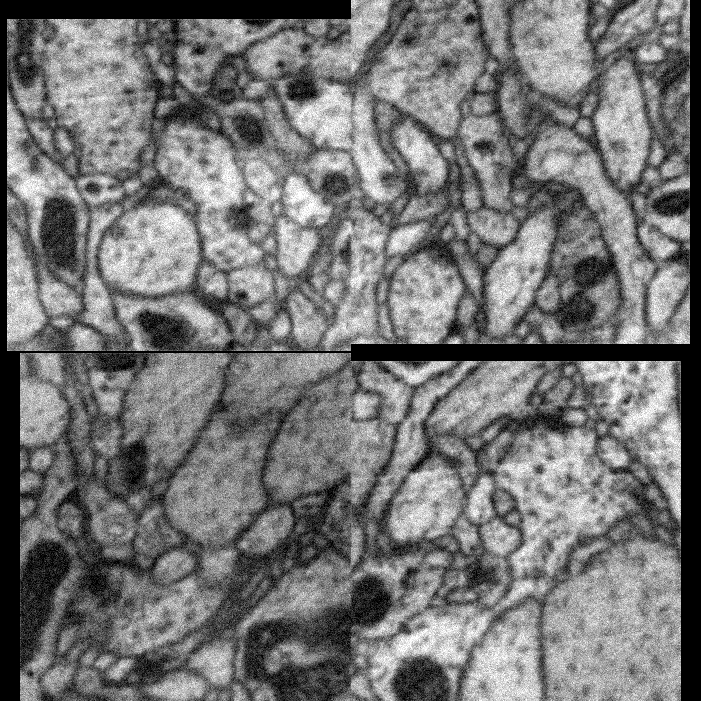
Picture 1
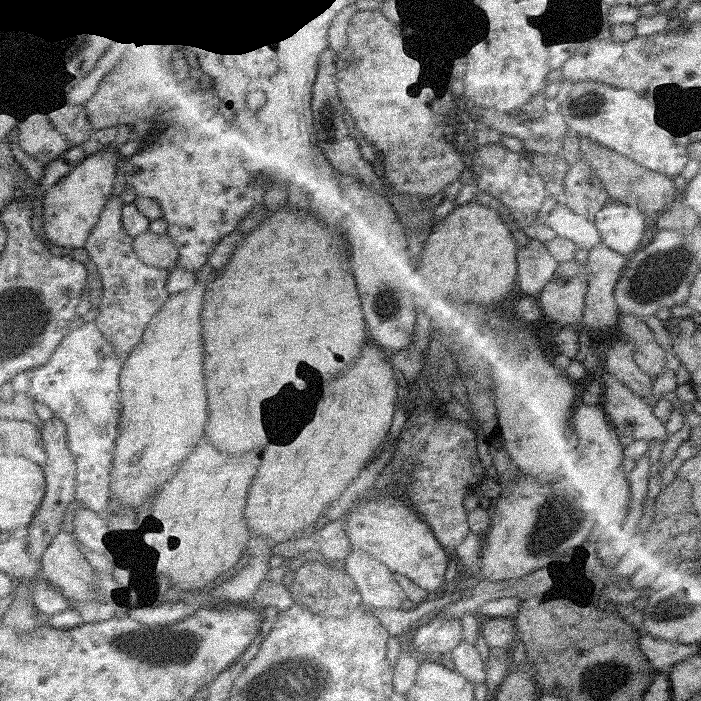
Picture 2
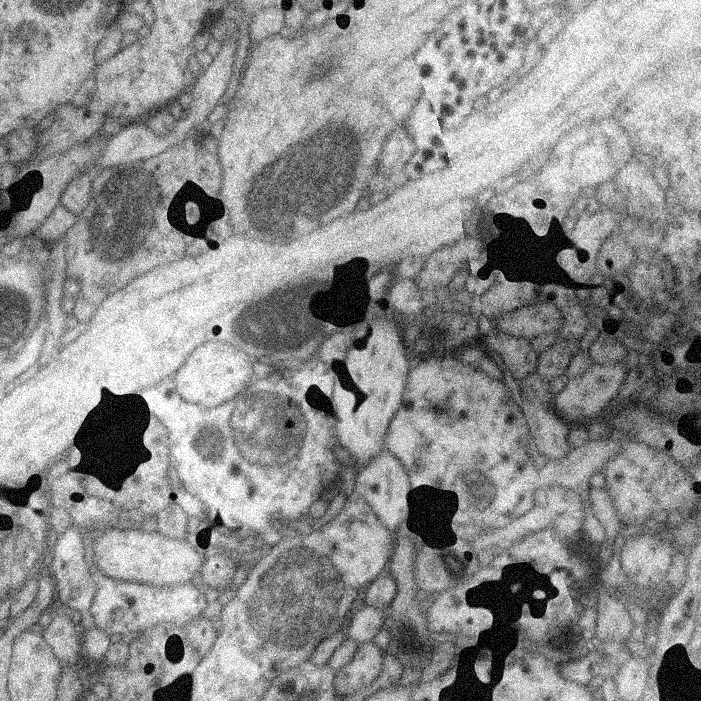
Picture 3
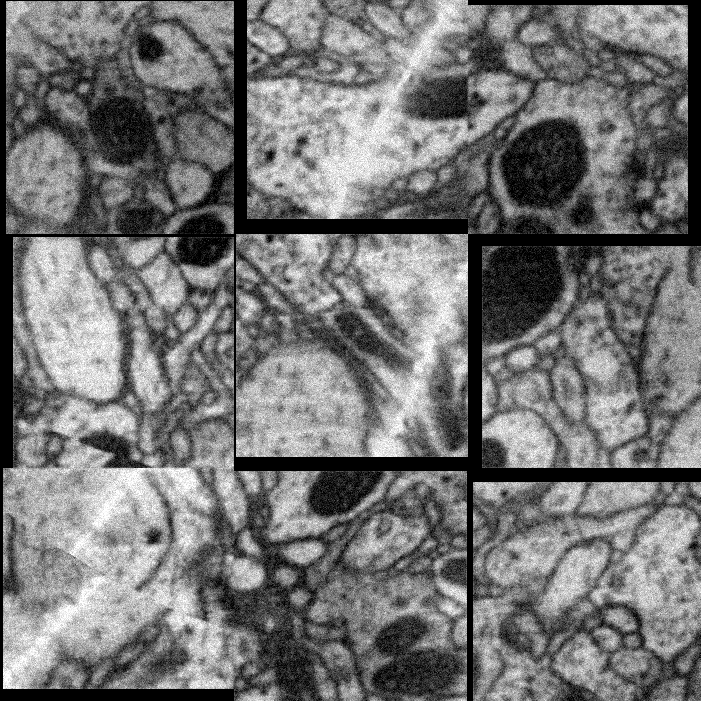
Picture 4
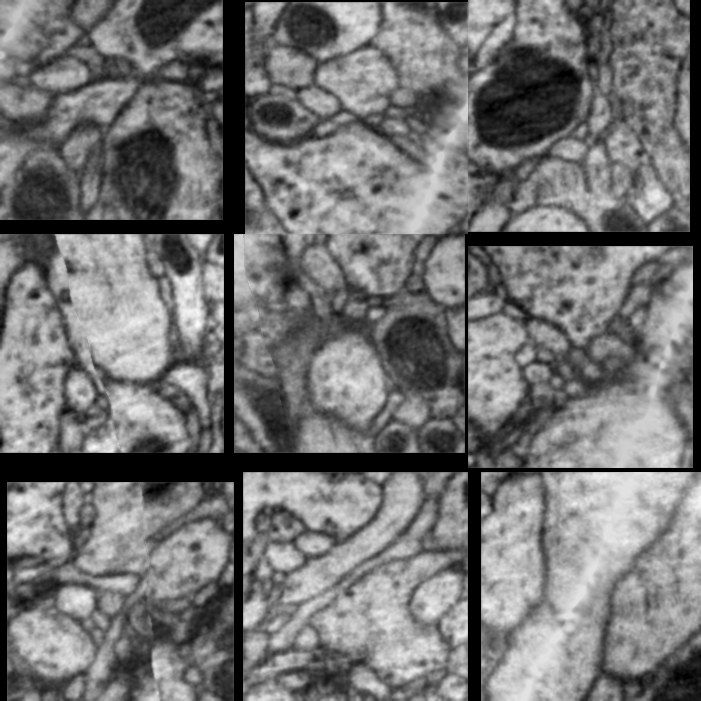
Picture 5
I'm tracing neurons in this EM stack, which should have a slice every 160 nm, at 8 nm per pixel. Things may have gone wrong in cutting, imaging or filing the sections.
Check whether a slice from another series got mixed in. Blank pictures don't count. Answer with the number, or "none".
3

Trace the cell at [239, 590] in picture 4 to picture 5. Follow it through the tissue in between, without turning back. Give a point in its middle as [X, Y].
[77, 601]

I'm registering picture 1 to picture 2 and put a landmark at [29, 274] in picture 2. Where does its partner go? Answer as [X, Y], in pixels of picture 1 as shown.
[381, 560]

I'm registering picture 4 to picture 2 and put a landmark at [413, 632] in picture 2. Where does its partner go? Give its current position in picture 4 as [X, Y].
[660, 113]

